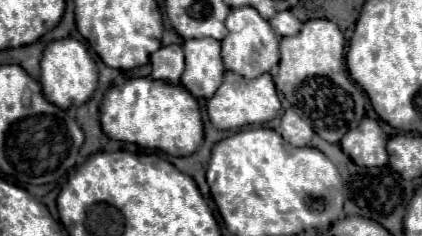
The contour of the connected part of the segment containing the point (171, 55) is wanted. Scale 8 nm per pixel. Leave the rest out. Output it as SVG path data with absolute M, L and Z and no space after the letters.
M180 44L162 46L160 50L156 50L150 56L150 64L152 64L152 78L168 80L172 84L178 84L180 76L182 76L182 70L184 70L182 46Z

